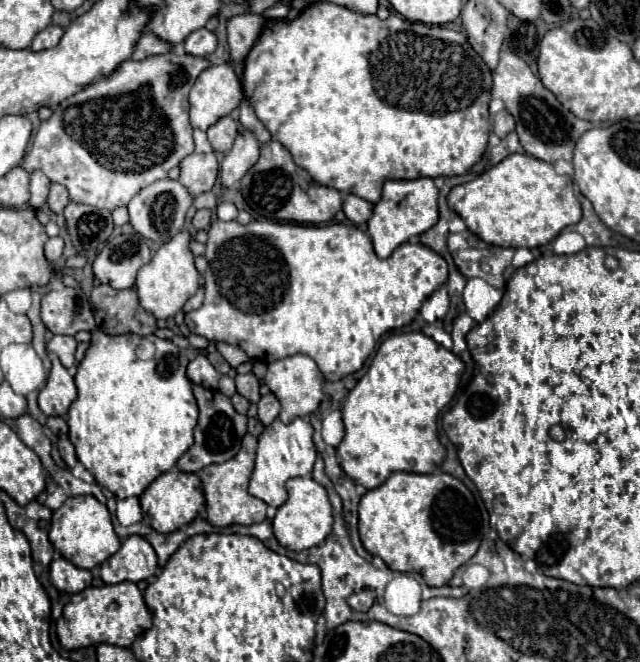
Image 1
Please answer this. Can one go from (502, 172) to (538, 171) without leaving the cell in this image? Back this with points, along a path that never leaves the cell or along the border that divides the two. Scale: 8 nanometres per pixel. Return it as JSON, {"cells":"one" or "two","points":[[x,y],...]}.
{"cells":"one","points":[[516,175],[528,175],[531,165]]}

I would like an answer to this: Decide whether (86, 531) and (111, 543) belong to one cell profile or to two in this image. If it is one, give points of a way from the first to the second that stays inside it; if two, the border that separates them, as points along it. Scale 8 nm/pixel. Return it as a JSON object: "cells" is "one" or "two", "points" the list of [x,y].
{"cells":"one","points":[[94,541]]}

